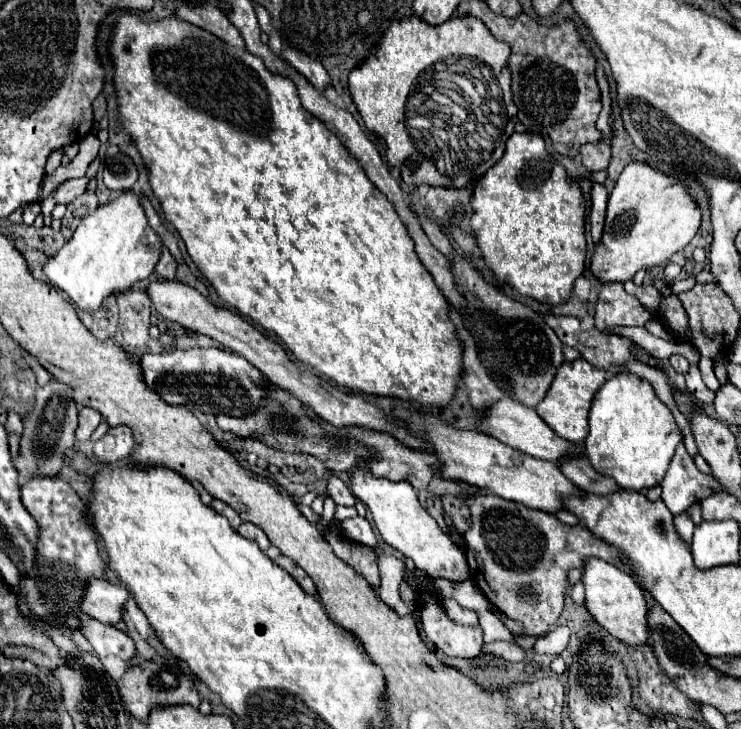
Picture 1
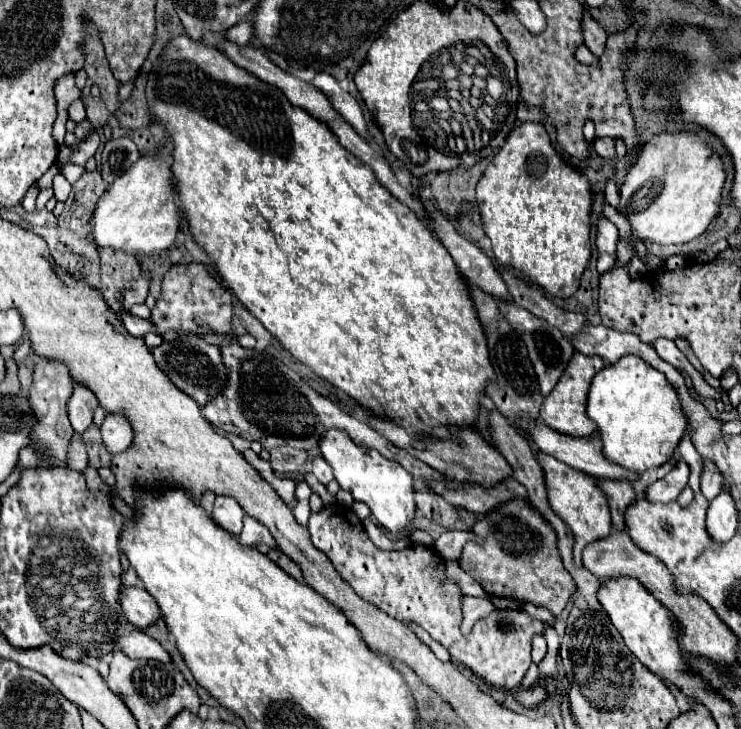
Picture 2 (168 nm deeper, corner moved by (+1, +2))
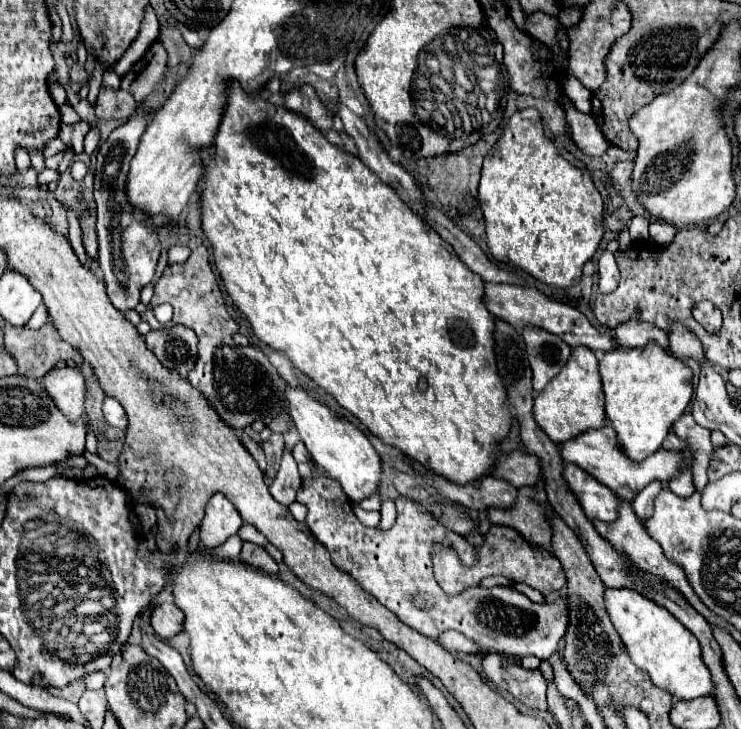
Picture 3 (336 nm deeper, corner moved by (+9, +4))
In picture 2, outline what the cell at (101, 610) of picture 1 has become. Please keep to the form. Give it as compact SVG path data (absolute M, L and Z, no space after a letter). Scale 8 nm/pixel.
M123 588L121 590L121 614L127 622L131 622L137 628L151 626L161 614L159 606L155 604L153 596L147 594L143 588Z

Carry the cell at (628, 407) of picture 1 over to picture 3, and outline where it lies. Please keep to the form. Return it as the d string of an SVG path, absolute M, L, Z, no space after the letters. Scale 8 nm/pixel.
M659 344L643 348L617 348L605 354L599 362L599 372L605 392L605 412L611 420L623 452L633 460L643 460L657 452L673 426L691 400L691 368L683 360L671 356Z

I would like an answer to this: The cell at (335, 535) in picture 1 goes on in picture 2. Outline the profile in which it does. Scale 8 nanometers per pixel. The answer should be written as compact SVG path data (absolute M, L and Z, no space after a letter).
M331 504L325 506L321 512L311 514L309 518L309 532L313 544L329 556L333 562L335 570L343 580L351 584L351 588L367 602L375 604L389 616L401 622L417 622L421 628L425 628L433 640L437 640L441 646L447 648L451 658L455 662L465 664L467 668L473 670L479 678L483 678L487 684L503 688L503 690L513 690L521 684L529 664L531 664L531 638L533 634L543 632L543 622L529 618L523 610L501 610L493 612L491 616L479 620L469 634L461 632L461 592L459 588L445 576L445 564L441 556L435 550L427 550L423 546L409 546L401 552L383 552L379 550L365 534L361 520L353 514L351 508L341 506L341 504Z

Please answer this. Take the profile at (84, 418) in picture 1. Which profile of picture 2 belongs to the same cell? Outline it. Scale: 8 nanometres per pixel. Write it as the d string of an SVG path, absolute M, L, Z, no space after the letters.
M85 386L73 388L73 396L69 398L67 410L71 426L77 434L83 434L93 424L93 412L97 410L97 406L99 402L91 390L87 390Z

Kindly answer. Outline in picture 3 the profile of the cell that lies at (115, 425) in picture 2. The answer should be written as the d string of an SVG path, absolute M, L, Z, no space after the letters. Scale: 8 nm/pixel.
M105 398L105 402L103 402L103 416L105 416L107 424L117 426L121 430L127 428L127 414L125 414L123 406L115 398Z

